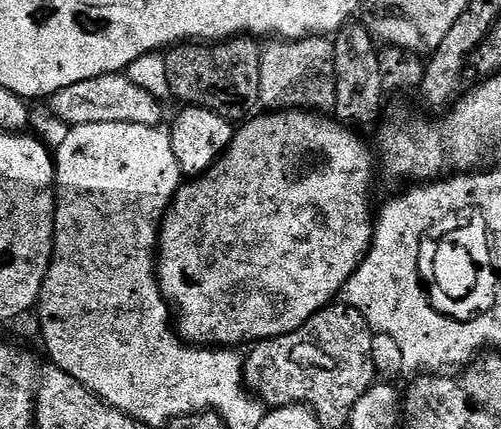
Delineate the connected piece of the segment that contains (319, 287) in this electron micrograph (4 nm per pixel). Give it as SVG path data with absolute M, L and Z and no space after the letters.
M279 110L276 112L265 112L262 115L262 118L257 118L258 116L250 117L234 133L231 144L226 148L220 160L206 174L194 177L182 185L181 189L177 191L176 196L173 197L169 209L166 210L165 216L161 220L161 229L159 231L159 278L163 283L163 293L166 302L176 311L176 329L179 331L180 337L190 344L196 344L206 348L212 347L214 344L221 348L237 348L240 347L240 342L245 342L248 338L253 338L252 340L278 338L281 334L290 334L292 330L298 330L303 323L308 322L312 314L318 314L320 310L324 310L326 306L330 305L336 299L333 297L337 293L340 295L344 291L346 282L361 267L361 262L365 259L366 254L369 253L369 245L373 243L375 218L372 213L369 215L369 181L373 178L373 162L369 159L369 150L365 147L364 140L356 134L358 131L350 128L348 125L342 124L336 117L326 116L324 113L314 112L312 110Z

